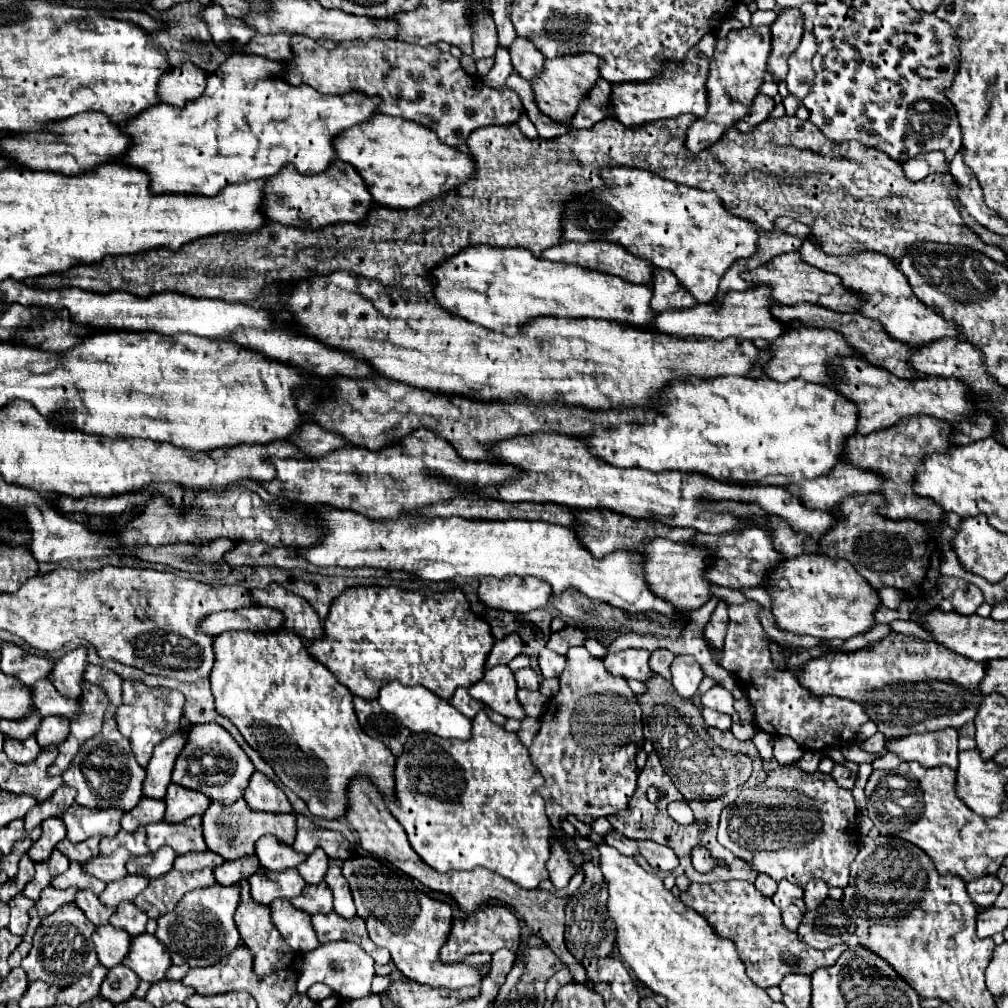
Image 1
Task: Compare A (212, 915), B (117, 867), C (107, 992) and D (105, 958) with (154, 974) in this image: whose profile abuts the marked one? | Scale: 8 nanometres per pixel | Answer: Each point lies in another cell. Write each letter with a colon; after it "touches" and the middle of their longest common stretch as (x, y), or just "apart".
A: touches (165, 947)
B: apart
C: touches (133, 971)
D: touches (129, 951)

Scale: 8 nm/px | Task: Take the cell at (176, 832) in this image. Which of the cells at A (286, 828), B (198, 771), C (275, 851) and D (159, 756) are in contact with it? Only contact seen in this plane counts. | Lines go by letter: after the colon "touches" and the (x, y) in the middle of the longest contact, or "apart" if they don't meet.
A: touches (203, 834)
B: apart
C: apart
D: apart

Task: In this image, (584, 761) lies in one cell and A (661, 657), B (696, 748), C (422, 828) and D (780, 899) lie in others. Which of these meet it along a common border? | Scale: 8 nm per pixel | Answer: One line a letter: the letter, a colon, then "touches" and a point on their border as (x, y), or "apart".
A: apart
B: touches (641, 717)
C: touches (540, 786)
D: apart

